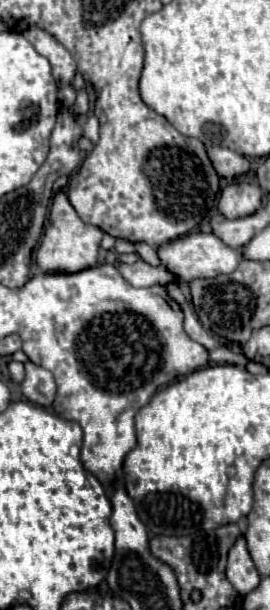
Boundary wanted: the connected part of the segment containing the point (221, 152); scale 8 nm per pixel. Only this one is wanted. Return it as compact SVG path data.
M210 147L208 157L216 169L216 173L224 179L234 179L244 175L250 169L250 163L240 153L226 147Z

